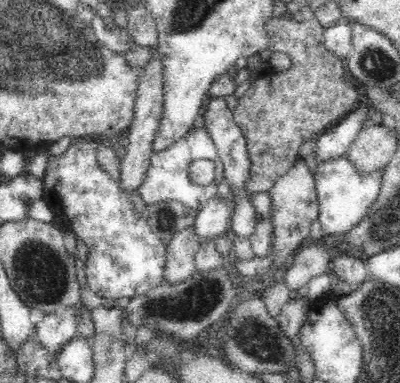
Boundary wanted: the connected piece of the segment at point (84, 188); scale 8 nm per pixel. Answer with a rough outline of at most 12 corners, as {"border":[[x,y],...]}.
{"border":[[49,154],[42,199],[88,247],[87,286],[164,282],[166,244],[96,158]]}

